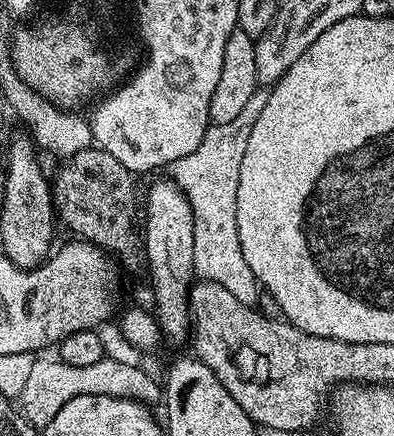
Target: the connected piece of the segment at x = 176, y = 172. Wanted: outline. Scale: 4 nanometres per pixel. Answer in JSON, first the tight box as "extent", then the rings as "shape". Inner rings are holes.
{"extent":[168,86,270,307],"shape":[[[259,86],[250,101],[243,106],[239,117],[231,122],[210,123],[203,141],[184,158],[169,164],[168,175],[183,190],[192,208],[194,227],[194,275],[198,279],[219,282],[231,291],[239,302],[254,307],[261,287],[243,258],[238,236],[239,171],[243,162],[251,129],[255,126],[263,106],[267,106],[270,87]]]}

